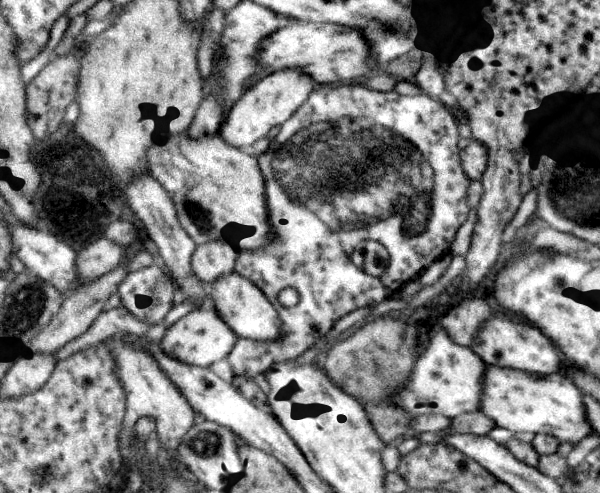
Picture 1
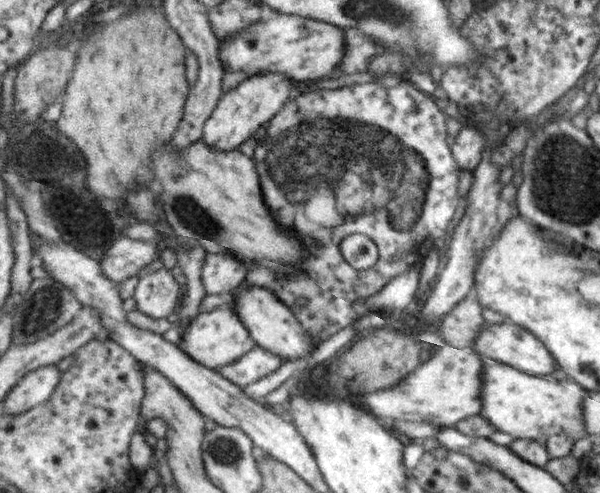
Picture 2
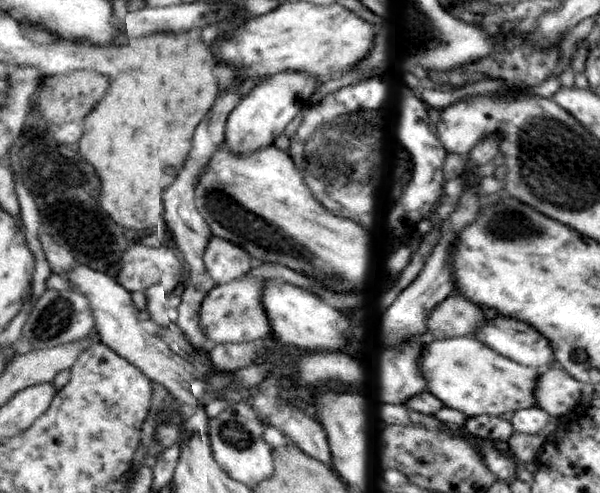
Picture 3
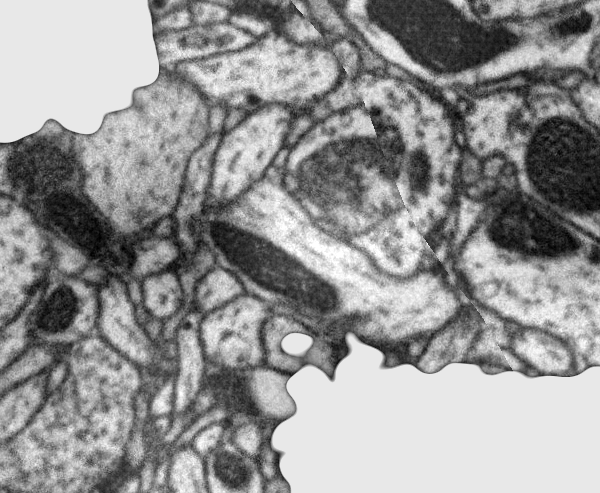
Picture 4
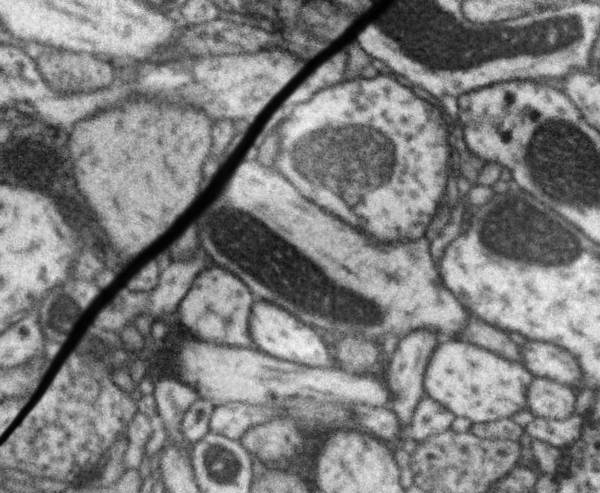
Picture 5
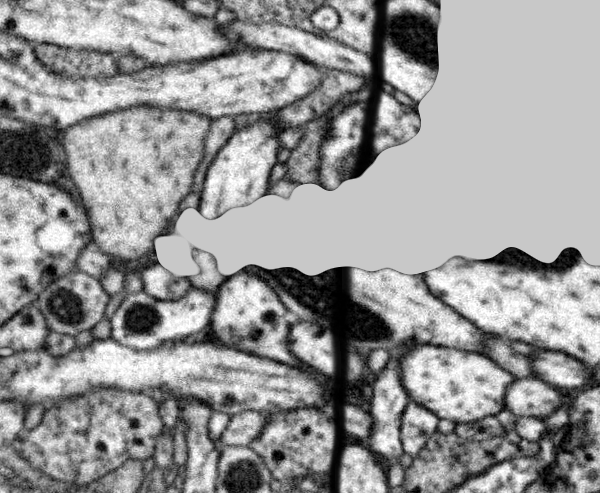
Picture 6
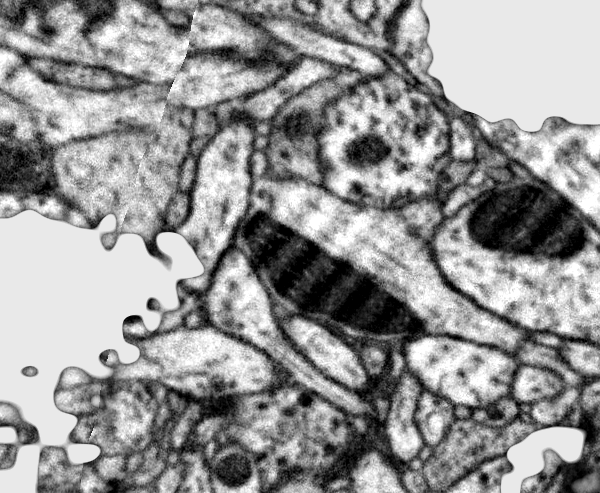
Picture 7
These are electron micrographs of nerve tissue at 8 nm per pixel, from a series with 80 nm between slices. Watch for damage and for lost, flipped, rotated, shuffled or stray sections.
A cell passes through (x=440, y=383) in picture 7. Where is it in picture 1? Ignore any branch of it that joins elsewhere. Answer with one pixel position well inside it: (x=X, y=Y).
(x=551, y=404)

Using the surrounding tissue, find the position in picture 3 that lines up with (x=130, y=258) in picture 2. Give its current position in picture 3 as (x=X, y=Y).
(x=133, y=271)

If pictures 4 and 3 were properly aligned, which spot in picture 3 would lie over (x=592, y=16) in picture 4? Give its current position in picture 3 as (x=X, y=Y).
(x=570, y=10)

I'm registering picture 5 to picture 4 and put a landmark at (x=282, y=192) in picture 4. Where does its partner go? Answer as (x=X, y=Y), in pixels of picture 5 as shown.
(x=260, y=168)

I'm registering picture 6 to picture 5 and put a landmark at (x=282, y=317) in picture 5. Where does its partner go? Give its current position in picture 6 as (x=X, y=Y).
(x=315, y=328)

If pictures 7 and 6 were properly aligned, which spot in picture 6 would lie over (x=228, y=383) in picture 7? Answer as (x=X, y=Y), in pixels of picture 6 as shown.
(x=238, y=399)

